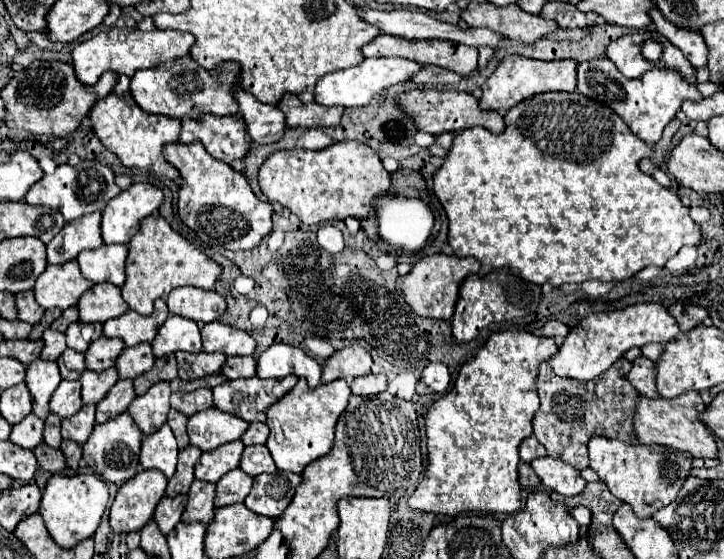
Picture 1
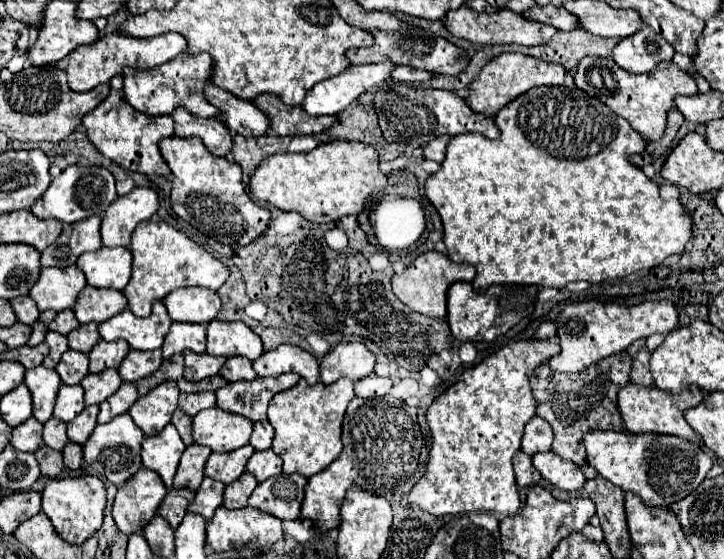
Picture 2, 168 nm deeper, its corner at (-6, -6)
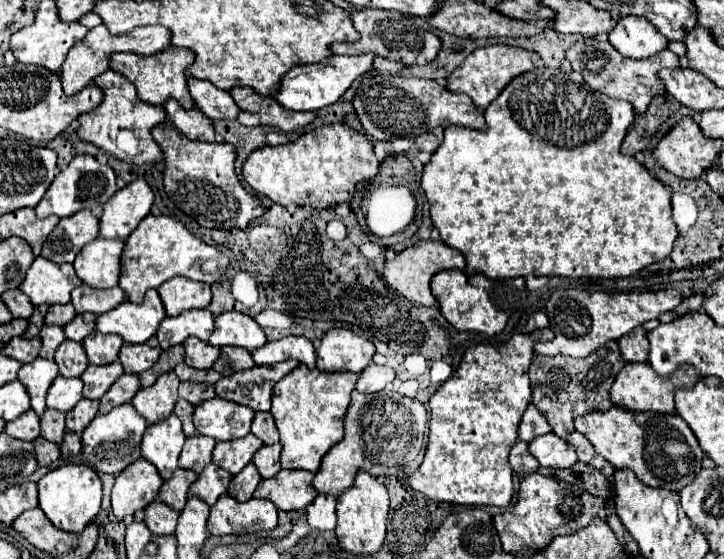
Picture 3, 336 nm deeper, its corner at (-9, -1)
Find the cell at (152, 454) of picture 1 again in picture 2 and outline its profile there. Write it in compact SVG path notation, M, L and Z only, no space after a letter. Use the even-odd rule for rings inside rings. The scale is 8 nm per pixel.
M169 423L161 433L143 439L141 457L143 457L143 465L147 469L153 469L155 473L159 473L159 477L163 479L167 489L171 489L183 451L185 451L185 445L183 445L177 429Z

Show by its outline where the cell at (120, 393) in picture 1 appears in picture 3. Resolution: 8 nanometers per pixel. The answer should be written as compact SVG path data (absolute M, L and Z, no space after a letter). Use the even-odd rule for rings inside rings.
M122 374L114 386L100 398L100 414L108 414L112 408L122 406L134 398L134 394L140 390L138 374Z

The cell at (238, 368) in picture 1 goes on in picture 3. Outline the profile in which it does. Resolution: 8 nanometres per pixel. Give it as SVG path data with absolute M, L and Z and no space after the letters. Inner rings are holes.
M224 346L220 350L220 356L214 362L214 370L220 372L222 376L230 376L232 372L246 370L252 366L254 366L252 354L244 348L238 348L238 346Z

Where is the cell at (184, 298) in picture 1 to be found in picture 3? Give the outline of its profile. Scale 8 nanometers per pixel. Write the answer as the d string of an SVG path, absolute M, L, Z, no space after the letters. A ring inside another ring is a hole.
M174 276L166 280L158 288L158 294L162 298L168 316L178 316L180 312L190 308L206 308L212 300L212 292L208 284L194 282L182 276Z

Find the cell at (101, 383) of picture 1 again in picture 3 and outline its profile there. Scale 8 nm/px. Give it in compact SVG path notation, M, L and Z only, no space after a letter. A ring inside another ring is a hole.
M116 360L112 364L106 366L94 366L90 364L84 374L80 376L84 382L84 398L102 398L106 394L106 390L124 374L122 364Z

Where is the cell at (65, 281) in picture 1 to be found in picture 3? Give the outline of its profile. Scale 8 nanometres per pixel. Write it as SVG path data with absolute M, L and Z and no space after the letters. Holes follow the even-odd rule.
M38 256L26 278L22 280L22 290L34 306L38 304L68 304L70 292L80 286L80 278L76 276L72 264L56 264L42 256Z

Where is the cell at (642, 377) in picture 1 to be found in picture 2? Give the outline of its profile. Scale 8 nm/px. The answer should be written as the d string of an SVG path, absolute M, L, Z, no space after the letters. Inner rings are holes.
M643 347L635 359L633 359L633 369L631 369L631 383L639 387L653 387L653 377L649 371L649 351Z

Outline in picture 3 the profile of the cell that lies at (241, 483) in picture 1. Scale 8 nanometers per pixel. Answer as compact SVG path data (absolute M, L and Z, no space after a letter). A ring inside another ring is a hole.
M248 464L240 474L236 474L230 482L230 488L228 488L228 494L240 502L246 502L252 498L256 486L260 484L262 476L260 472L256 470L254 464Z

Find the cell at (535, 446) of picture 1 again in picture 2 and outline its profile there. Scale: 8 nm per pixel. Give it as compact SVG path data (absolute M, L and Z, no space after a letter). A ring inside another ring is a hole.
M533 417L525 425L525 435L523 435L521 451L527 453L527 455L545 453L545 451L551 449L551 441L553 441L551 425L545 419L541 419L541 417Z

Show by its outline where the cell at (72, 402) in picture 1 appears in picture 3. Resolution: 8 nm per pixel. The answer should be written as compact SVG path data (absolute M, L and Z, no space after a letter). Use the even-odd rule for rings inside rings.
M58 376L46 396L48 408L56 408L60 412L70 412L76 402L82 400L82 380L80 378L62 378Z

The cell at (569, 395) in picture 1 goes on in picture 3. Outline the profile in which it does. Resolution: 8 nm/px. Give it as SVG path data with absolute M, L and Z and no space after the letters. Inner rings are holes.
M606 342L606 346L598 348L598 352L586 358L570 358L570 356L534 356L530 364L530 384L532 384L532 404L544 412L552 432L560 438L566 438L568 432L574 430L574 418L582 416L590 410L608 410L610 402L610 386L616 378L616 372L622 370L624 360L618 356L618 344Z

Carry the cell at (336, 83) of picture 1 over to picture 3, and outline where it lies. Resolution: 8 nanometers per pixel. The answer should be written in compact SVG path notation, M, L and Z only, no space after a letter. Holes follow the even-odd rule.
M374 54L330 56L318 64L294 66L282 76L282 82L274 98L288 110L320 110L324 106L334 104L358 76L366 74L366 70L372 70L372 60L374 60Z

